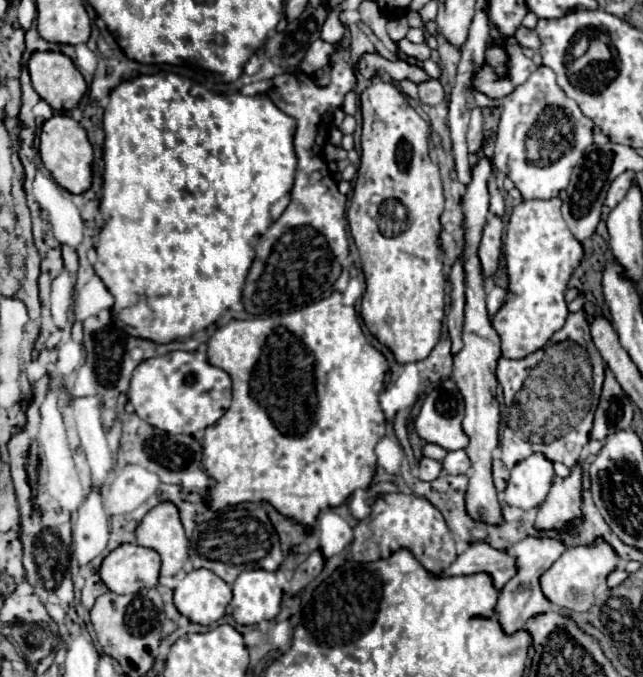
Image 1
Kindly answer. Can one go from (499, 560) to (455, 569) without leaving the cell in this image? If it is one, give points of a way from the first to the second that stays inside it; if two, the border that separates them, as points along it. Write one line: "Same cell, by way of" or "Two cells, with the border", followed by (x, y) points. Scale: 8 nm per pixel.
Same cell, by way of (488, 553)

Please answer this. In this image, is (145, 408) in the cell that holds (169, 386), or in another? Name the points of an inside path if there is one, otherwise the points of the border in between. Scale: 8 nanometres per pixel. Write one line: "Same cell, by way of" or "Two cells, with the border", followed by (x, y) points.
Same cell, by way of (160, 401)

